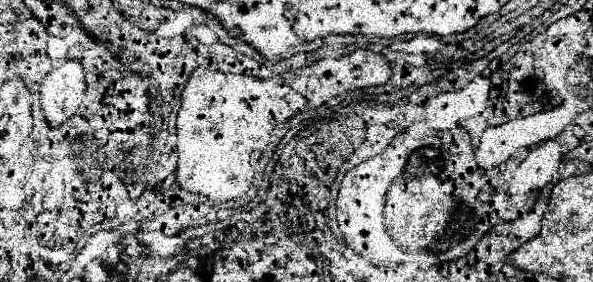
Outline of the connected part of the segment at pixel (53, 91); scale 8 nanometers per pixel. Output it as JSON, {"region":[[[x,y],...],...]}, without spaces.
{"region":[[[67,61],[51,71],[39,85],[39,99],[49,125],[57,127],[73,117],[83,103],[85,81],[79,63]]]}

